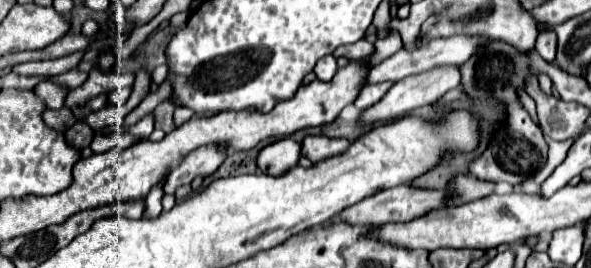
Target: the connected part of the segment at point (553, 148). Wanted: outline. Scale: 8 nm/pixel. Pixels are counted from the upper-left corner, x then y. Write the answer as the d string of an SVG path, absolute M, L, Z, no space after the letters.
M547 139L547 143L549 143L549 161L547 161L545 169L537 175L539 183L545 181L559 163L563 163L563 159L565 159L565 155L567 155L567 151L569 151L569 147L571 147L573 141L549 141Z

